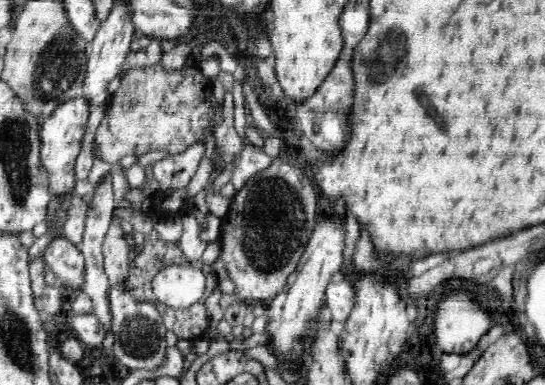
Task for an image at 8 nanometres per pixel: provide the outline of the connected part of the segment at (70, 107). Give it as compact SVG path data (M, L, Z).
M84 96L75 97L73 100L59 105L50 116L44 119L42 127L39 129L41 139L40 161L42 167L46 168L48 184L50 184L51 195L56 194L61 200L68 192L74 189L76 177L74 165L76 157L80 153L82 137L88 119L88 100Z

